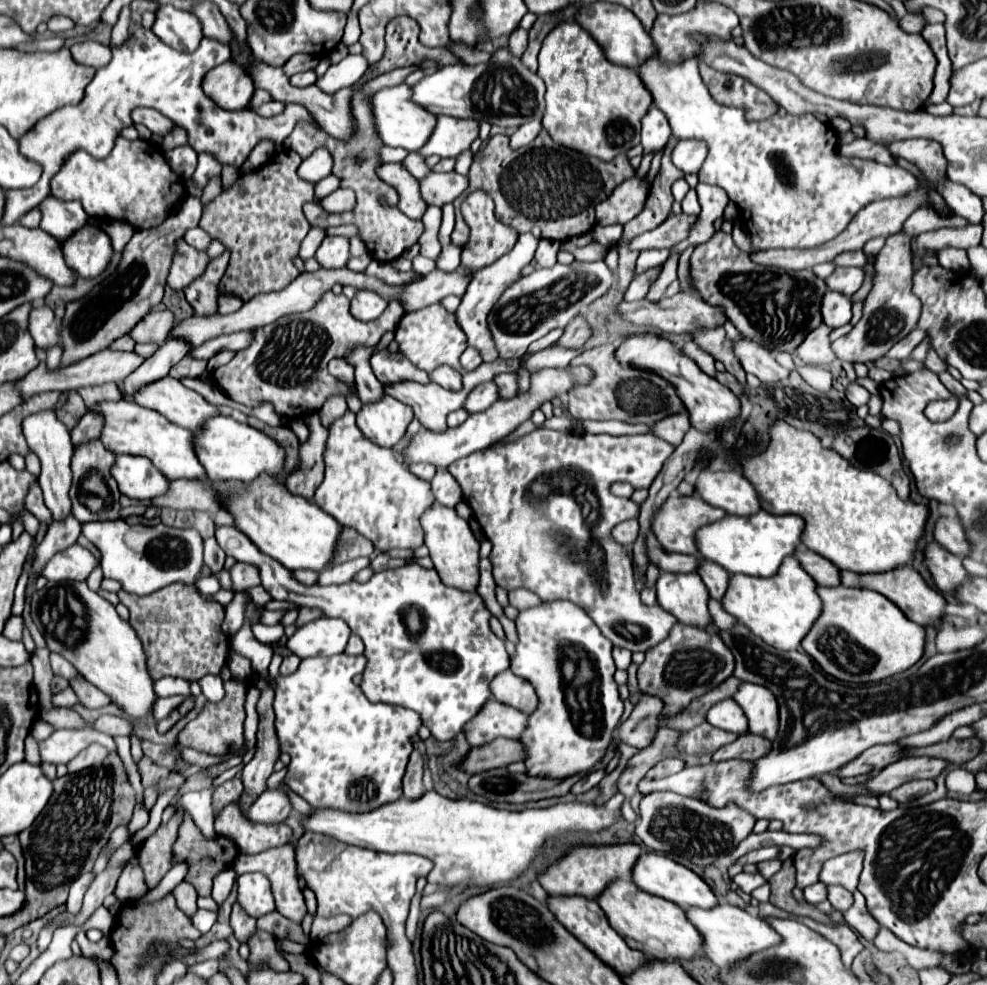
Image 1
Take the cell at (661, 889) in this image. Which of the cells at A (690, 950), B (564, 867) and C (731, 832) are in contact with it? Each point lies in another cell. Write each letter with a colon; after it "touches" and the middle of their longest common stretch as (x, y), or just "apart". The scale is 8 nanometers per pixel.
A: touches (654, 894)
B: touches (634, 862)
C: touches (663, 854)

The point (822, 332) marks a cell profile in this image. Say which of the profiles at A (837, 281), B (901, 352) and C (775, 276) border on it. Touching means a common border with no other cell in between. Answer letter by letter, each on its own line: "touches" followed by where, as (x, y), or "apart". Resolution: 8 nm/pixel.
A: apart
B: apart
C: touches (805, 336)

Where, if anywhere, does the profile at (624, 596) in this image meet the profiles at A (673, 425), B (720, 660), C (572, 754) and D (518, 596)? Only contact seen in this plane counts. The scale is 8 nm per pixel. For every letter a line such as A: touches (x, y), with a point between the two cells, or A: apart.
A: touches (663, 439)
B: touches (661, 640)
C: touches (587, 616)
D: touches (528, 590)

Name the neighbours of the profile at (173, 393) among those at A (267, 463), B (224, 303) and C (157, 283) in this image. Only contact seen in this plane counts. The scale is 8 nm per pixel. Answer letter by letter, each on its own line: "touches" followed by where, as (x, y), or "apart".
A: touches (204, 421)
B: apart
C: apart

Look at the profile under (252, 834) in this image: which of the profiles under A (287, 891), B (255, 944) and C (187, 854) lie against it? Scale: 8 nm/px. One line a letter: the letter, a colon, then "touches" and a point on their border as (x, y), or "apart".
A: touches (265, 849)
B: apart
C: touches (231, 838)

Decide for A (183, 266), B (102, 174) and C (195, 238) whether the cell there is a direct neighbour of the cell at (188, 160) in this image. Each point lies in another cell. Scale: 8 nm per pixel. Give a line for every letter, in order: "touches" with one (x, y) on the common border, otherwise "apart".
A: apart
B: touches (173, 170)
C: apart

